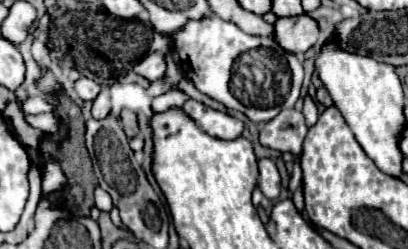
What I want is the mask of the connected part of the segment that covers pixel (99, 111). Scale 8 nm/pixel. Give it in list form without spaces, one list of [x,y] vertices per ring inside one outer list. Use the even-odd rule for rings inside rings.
[[[108,90],[100,92],[98,98],[92,102],[92,118],[96,120],[102,120],[104,114],[108,114],[110,110],[110,100],[108,100]]]

